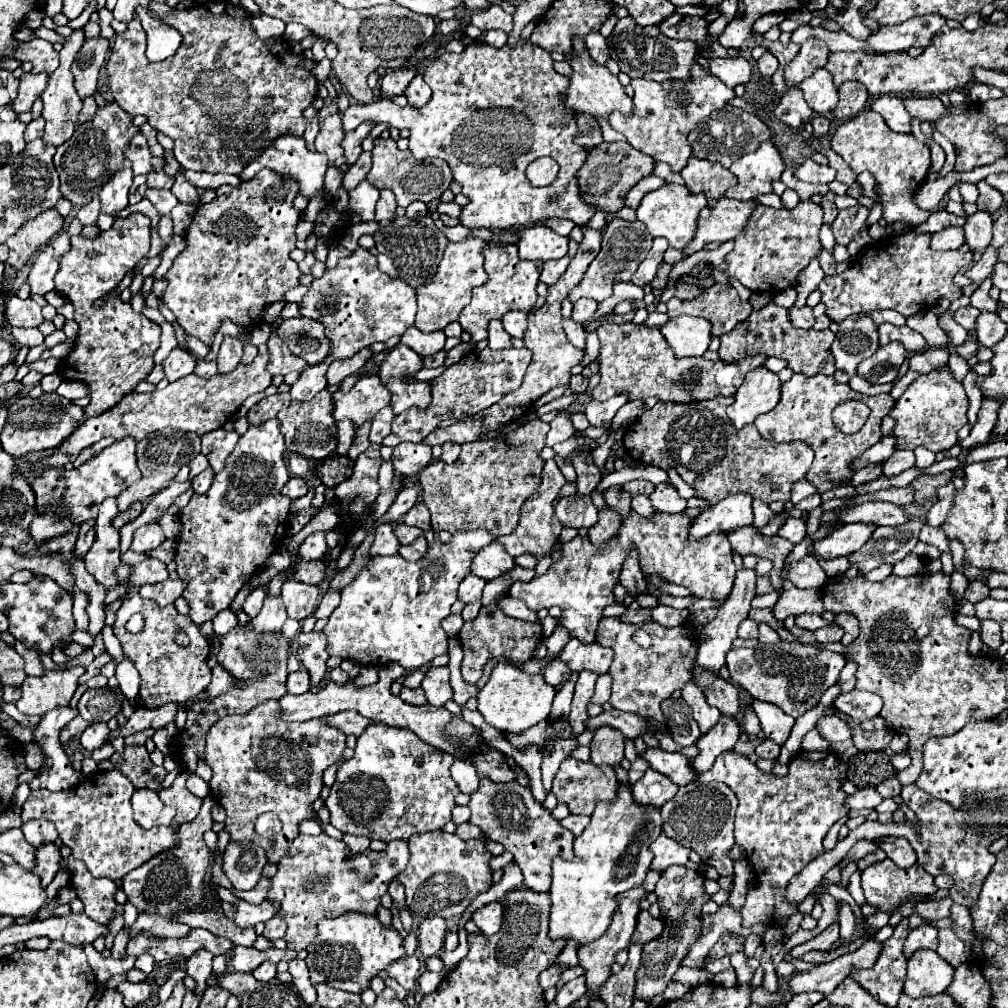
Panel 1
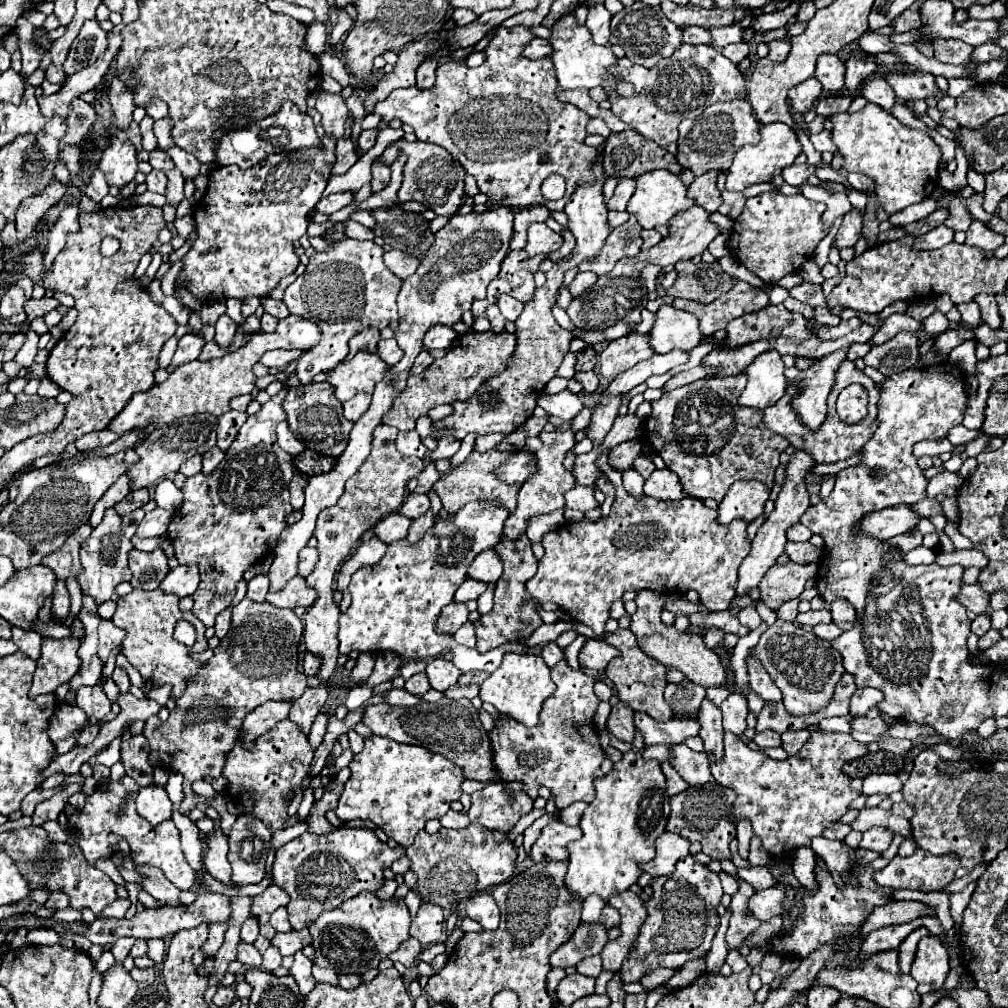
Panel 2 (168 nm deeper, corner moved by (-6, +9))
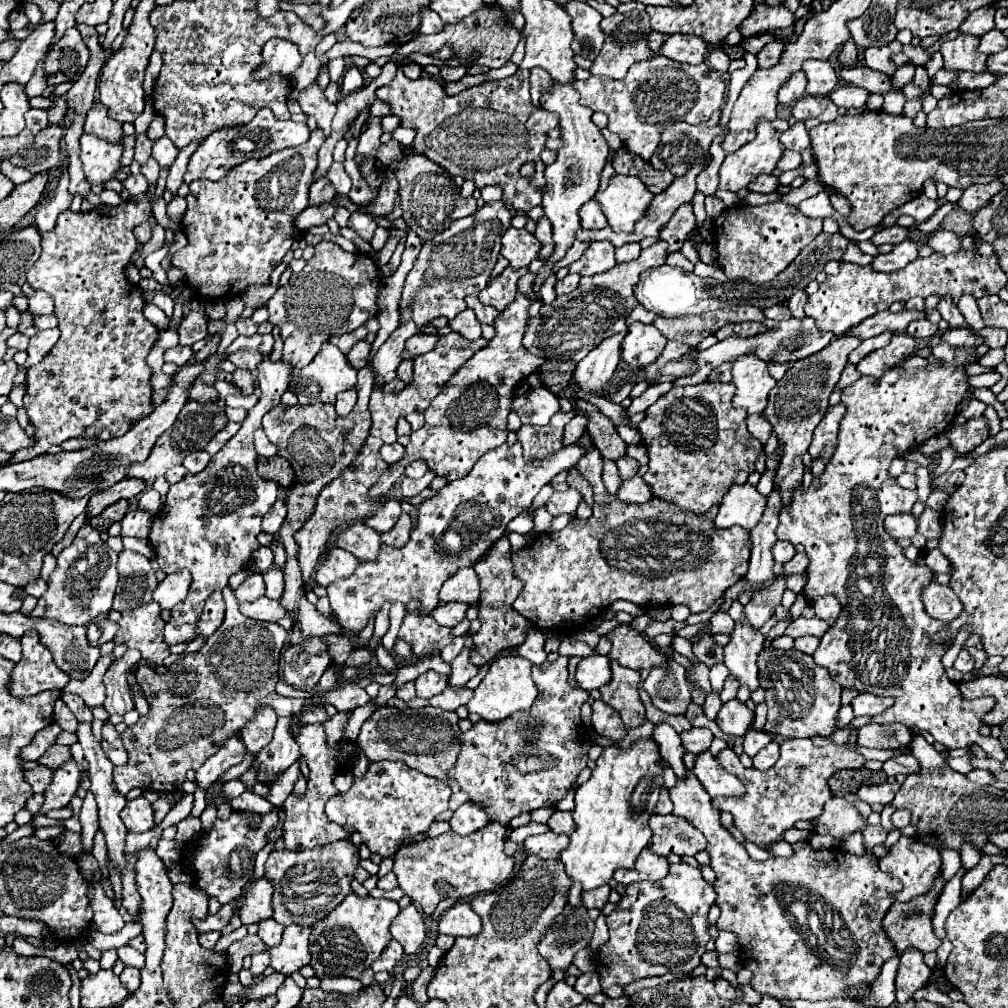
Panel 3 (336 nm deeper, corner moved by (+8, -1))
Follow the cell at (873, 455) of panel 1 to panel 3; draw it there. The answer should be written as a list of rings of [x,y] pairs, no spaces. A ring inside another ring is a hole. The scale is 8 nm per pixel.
[[[697,384],[685,388],[673,388],[669,394],[661,396],[653,406],[647,408],[647,418],[637,426],[643,444],[649,452],[649,470],[643,480],[649,484],[653,496],[659,496],[683,510],[705,514],[711,506],[719,504],[731,484],[745,484],[747,476],[755,470],[757,454],[763,444],[753,438],[745,426],[747,412],[743,408],[733,408],[731,398],[735,396],[735,384]]]

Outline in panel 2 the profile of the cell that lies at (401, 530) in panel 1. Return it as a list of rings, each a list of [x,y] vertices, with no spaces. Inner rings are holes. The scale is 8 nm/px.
[[[393,512],[393,514],[385,516],[385,518],[373,528],[373,532],[375,532],[375,536],[379,536],[383,542],[391,544],[391,542],[401,540],[401,538],[407,536],[407,530],[409,530],[411,522],[413,522],[411,518],[403,518],[403,514]]]

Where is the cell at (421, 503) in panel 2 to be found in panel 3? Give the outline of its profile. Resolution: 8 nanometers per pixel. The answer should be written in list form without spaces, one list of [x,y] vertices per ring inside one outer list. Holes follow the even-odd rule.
[[[389,498],[389,500],[385,500],[385,504],[375,514],[371,514],[369,518],[365,518],[363,524],[367,524],[369,528],[373,528],[377,532],[387,532],[389,528],[395,526],[399,514],[401,514],[399,502],[393,500],[393,498]]]

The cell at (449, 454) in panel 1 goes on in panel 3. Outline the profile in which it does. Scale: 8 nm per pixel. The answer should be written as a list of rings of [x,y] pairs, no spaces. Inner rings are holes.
[[[423,460],[411,462],[411,464],[405,468],[405,476],[409,476],[409,478],[421,478],[425,472],[427,472],[427,466],[425,466]]]

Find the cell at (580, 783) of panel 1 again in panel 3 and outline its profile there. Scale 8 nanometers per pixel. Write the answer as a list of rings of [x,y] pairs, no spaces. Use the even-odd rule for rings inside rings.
[[[559,656],[555,662],[543,662],[539,666],[533,666],[533,682],[539,694],[529,712],[517,712],[509,716],[509,720],[501,720],[497,724],[479,720],[469,732],[461,734],[461,750],[455,766],[449,770],[449,778],[453,778],[461,786],[461,790],[469,794],[471,802],[481,804],[487,810],[489,822],[499,822],[507,826],[509,820],[517,814],[533,812],[541,806],[553,808],[569,792],[579,772],[587,766],[591,738],[585,726],[581,724],[579,710],[587,702],[589,692],[569,684],[567,660],[567,656]]]

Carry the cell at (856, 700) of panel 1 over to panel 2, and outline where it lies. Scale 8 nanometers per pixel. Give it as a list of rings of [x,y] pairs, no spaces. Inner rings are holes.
[[[857,688],[855,694],[851,696],[849,708],[851,716],[865,716],[869,708],[877,706],[883,700],[883,692],[877,688]]]

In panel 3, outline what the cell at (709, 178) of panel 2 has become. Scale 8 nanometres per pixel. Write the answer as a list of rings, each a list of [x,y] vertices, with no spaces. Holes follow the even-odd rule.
[[[683,204],[681,208],[677,208],[671,220],[659,230],[659,238],[669,244],[669,252],[675,252],[681,250],[685,238],[693,228],[695,228],[695,216],[691,204]]]

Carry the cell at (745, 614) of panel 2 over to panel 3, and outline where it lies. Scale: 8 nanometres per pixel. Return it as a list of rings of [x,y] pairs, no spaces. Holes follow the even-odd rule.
[[[715,612],[715,614],[711,616],[711,620],[709,620],[709,630],[711,630],[711,634],[719,634],[719,632],[729,634],[729,632],[733,630],[733,626],[735,626],[735,620],[733,620],[727,612]]]

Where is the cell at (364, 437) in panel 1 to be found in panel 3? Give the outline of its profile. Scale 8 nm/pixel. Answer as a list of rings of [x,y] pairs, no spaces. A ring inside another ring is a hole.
[[[409,320],[405,324],[401,324],[387,340],[385,344],[379,348],[377,356],[373,358],[373,370],[375,376],[383,378],[383,380],[395,380],[395,370],[401,364],[399,354],[405,350],[405,340],[411,338],[413,334],[417,334],[417,326]]]

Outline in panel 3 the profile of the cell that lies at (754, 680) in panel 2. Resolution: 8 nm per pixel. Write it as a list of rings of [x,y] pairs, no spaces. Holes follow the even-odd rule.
[[[747,618],[739,620],[729,636],[731,642],[725,646],[725,666],[741,684],[747,684],[751,690],[757,690],[757,656],[763,650],[765,636],[757,628],[753,628]]]

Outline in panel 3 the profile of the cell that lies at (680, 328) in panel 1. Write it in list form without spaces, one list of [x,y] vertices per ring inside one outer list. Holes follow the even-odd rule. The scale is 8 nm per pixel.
[[[633,322],[621,344],[621,358],[635,368],[643,368],[661,356],[665,344],[667,338],[653,324]]]

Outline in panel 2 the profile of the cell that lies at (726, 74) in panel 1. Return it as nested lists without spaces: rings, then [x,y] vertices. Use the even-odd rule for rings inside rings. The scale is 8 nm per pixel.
[[[739,42],[739,44],[729,44],[721,50],[733,64],[739,64],[741,60],[745,60],[749,56],[749,46],[745,42]]]

